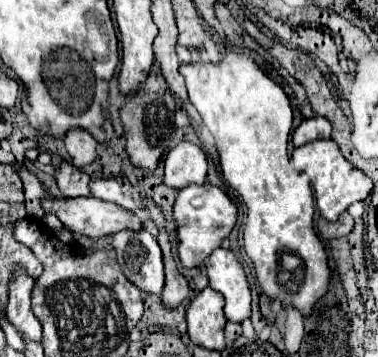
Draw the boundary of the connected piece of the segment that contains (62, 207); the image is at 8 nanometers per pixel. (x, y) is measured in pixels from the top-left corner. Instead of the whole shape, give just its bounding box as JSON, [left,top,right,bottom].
[41,196,143,240]

